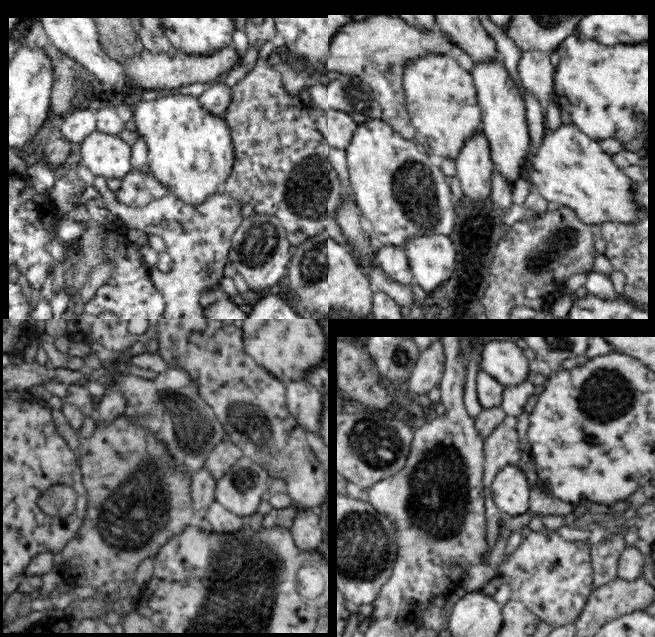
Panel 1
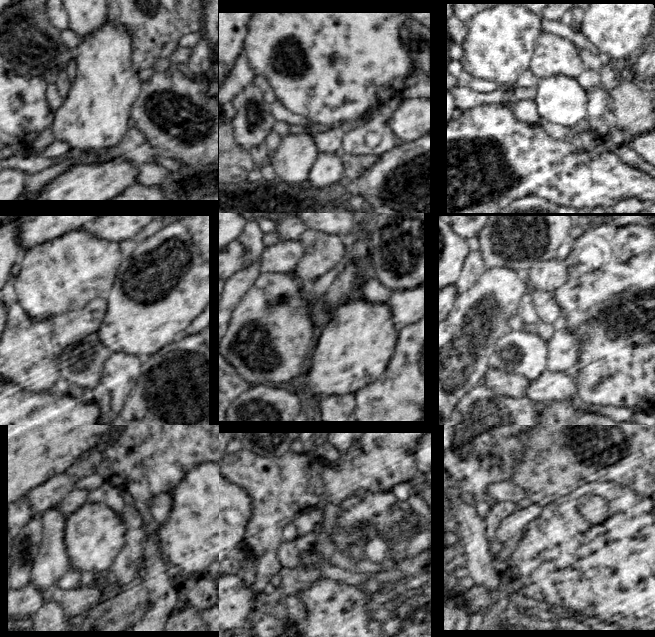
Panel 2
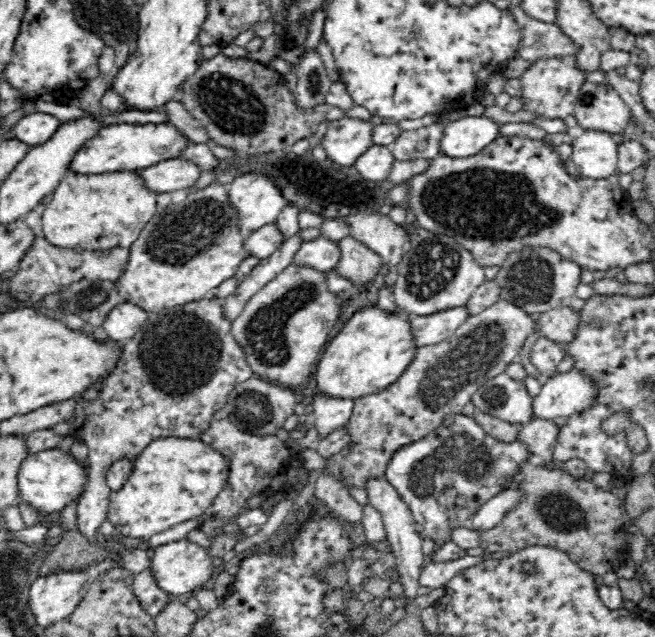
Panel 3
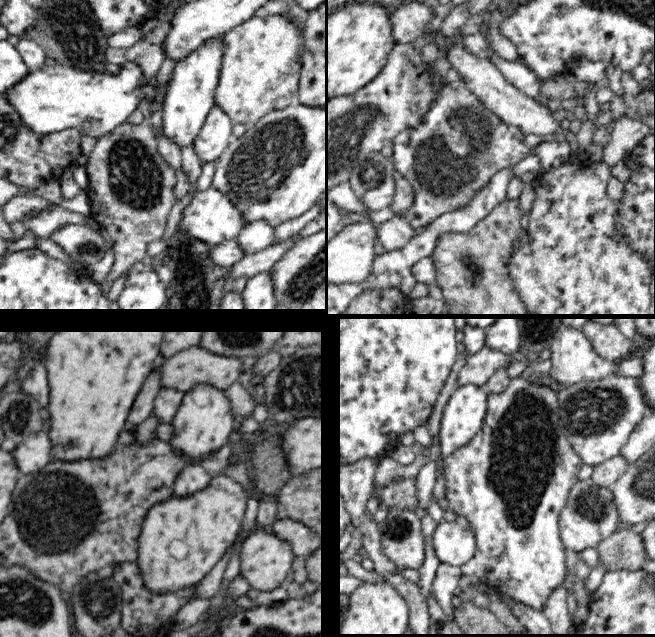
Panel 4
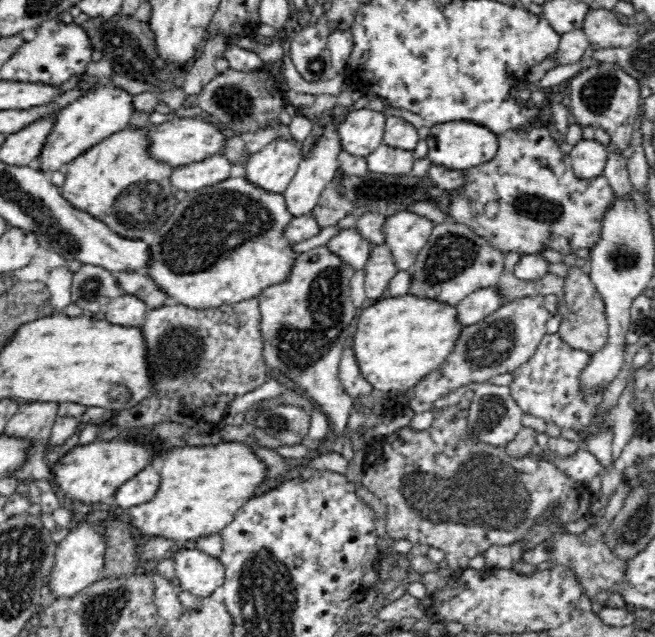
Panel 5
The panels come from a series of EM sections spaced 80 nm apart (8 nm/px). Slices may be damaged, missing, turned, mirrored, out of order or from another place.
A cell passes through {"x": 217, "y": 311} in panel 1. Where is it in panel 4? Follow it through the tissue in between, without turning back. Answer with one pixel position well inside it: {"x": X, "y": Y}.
{"x": 411, "y": 19}

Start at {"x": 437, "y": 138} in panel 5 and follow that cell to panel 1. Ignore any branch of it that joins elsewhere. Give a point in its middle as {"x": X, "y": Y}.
{"x": 511, "y": 488}

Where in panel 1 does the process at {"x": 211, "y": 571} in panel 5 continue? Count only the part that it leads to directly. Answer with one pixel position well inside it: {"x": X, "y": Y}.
{"x": 105, "y": 154}

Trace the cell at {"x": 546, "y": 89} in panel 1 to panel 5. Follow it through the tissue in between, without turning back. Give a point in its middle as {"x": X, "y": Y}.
{"x": 7, "y": 122}

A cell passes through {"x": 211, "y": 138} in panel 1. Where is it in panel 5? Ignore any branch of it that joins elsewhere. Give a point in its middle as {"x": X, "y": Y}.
{"x": 199, "y": 489}

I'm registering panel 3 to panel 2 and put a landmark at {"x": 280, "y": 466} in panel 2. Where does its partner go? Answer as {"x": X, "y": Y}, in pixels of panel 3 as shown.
{"x": 255, "y": 445}

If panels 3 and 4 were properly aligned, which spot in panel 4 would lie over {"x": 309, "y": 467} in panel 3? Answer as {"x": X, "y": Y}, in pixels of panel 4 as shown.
{"x": 474, "y": 8}

